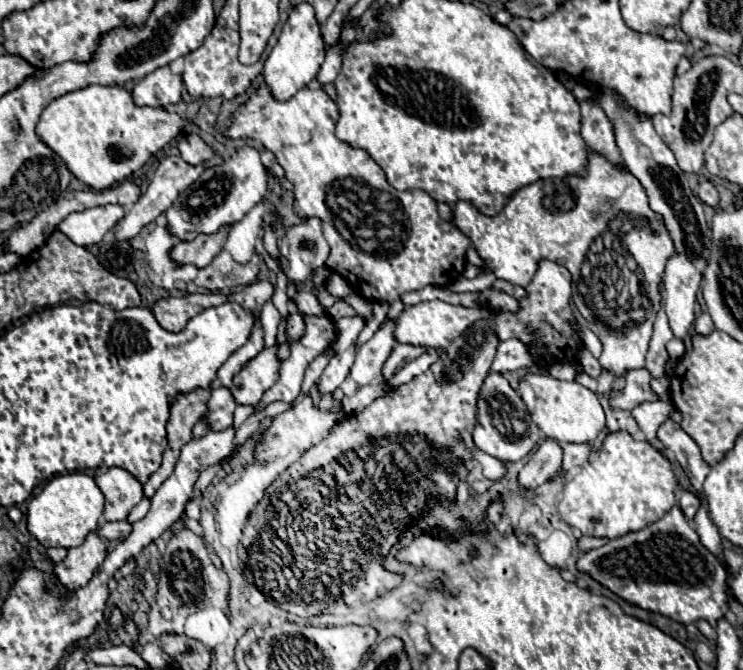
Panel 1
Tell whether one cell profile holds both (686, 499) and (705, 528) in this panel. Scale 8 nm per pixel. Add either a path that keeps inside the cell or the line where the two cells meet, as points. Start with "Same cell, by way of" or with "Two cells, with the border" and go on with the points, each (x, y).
Two cells, with the border (693, 524), (694, 517), (697, 515), (697, 512), (699, 511), (699, 508), (702, 505)

